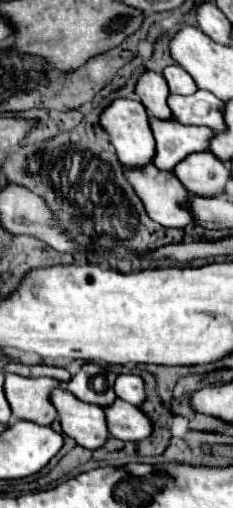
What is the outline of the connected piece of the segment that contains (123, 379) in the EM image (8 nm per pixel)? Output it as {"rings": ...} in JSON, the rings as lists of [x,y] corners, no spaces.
{"rings":[[[121,373],[115,381],[115,393],[119,399],[131,403],[131,405],[143,405],[145,399],[147,399],[147,393],[145,393],[145,381],[143,377],[135,375],[135,373]]]}

